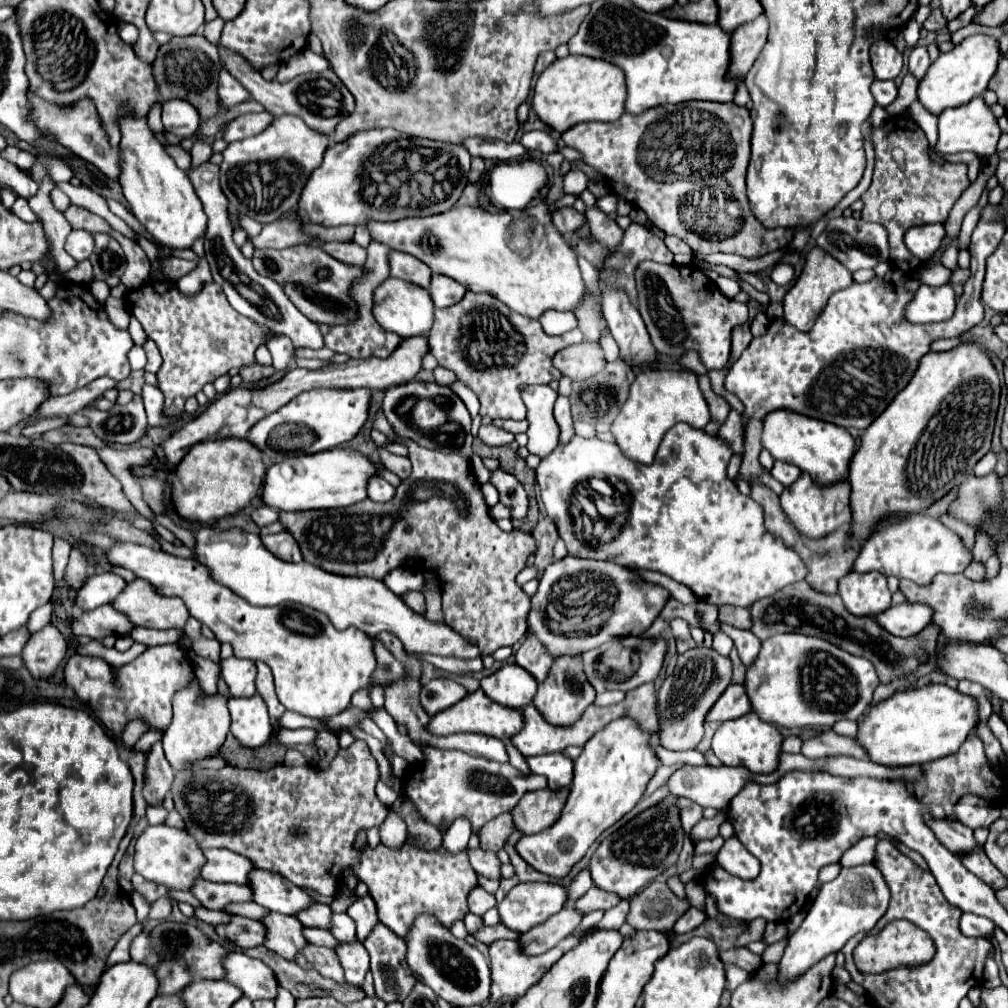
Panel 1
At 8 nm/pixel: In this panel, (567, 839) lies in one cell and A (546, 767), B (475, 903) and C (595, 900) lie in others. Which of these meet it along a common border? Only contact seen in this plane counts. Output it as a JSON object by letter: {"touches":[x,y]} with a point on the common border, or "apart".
{"A":{"touches":[572,773]},"B":"apart","C":"apart"}

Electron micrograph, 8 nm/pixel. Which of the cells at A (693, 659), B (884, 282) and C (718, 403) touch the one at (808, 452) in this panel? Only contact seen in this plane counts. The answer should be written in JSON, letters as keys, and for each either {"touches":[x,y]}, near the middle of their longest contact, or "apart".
{"A":"apart","B":{"touches":[807,416]},"C":"apart"}

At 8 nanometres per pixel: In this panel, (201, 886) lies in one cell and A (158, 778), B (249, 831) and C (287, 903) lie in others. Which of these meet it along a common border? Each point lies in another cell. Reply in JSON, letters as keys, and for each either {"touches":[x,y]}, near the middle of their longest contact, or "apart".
{"A":"apart","B":"apart","C":{"touches":[251,891]}}

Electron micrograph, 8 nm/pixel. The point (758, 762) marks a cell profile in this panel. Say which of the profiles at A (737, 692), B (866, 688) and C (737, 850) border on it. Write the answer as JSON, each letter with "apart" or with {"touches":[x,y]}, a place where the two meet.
{"A":{"touches":[737,717]},"B":{"touches":[764,720]},"C":"apart"}

